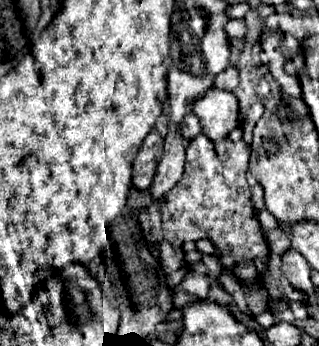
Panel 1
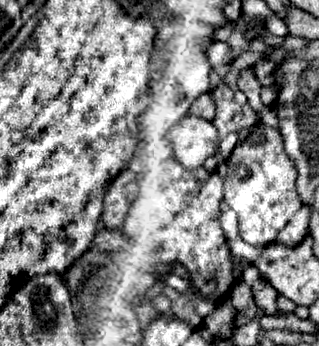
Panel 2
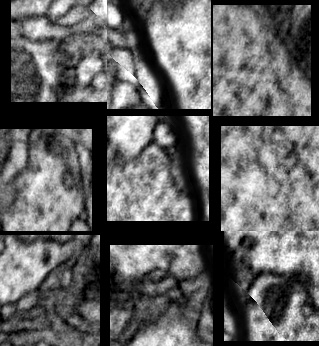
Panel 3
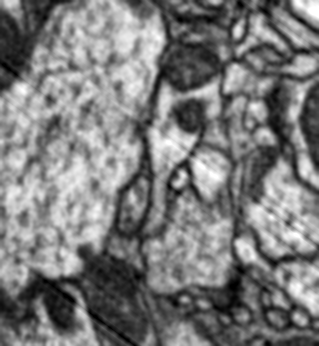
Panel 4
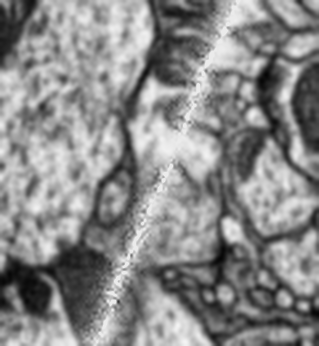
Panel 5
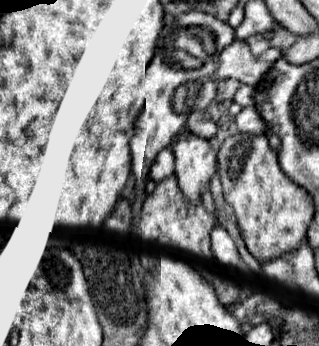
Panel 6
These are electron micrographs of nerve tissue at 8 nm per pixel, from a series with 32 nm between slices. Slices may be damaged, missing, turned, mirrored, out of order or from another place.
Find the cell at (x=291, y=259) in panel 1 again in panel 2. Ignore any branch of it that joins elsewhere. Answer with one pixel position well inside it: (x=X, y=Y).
(x=265, y=297)

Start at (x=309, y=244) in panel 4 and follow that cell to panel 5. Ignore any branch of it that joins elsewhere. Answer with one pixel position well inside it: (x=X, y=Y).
(x=279, y=200)

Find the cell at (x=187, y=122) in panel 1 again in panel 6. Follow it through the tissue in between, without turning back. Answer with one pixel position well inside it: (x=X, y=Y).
(x=163, y=166)

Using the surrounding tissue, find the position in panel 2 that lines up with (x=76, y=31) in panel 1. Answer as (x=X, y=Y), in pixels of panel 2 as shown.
(x=59, y=43)

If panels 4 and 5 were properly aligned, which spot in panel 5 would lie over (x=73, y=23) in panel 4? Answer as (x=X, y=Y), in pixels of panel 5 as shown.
(x=62, y=14)

